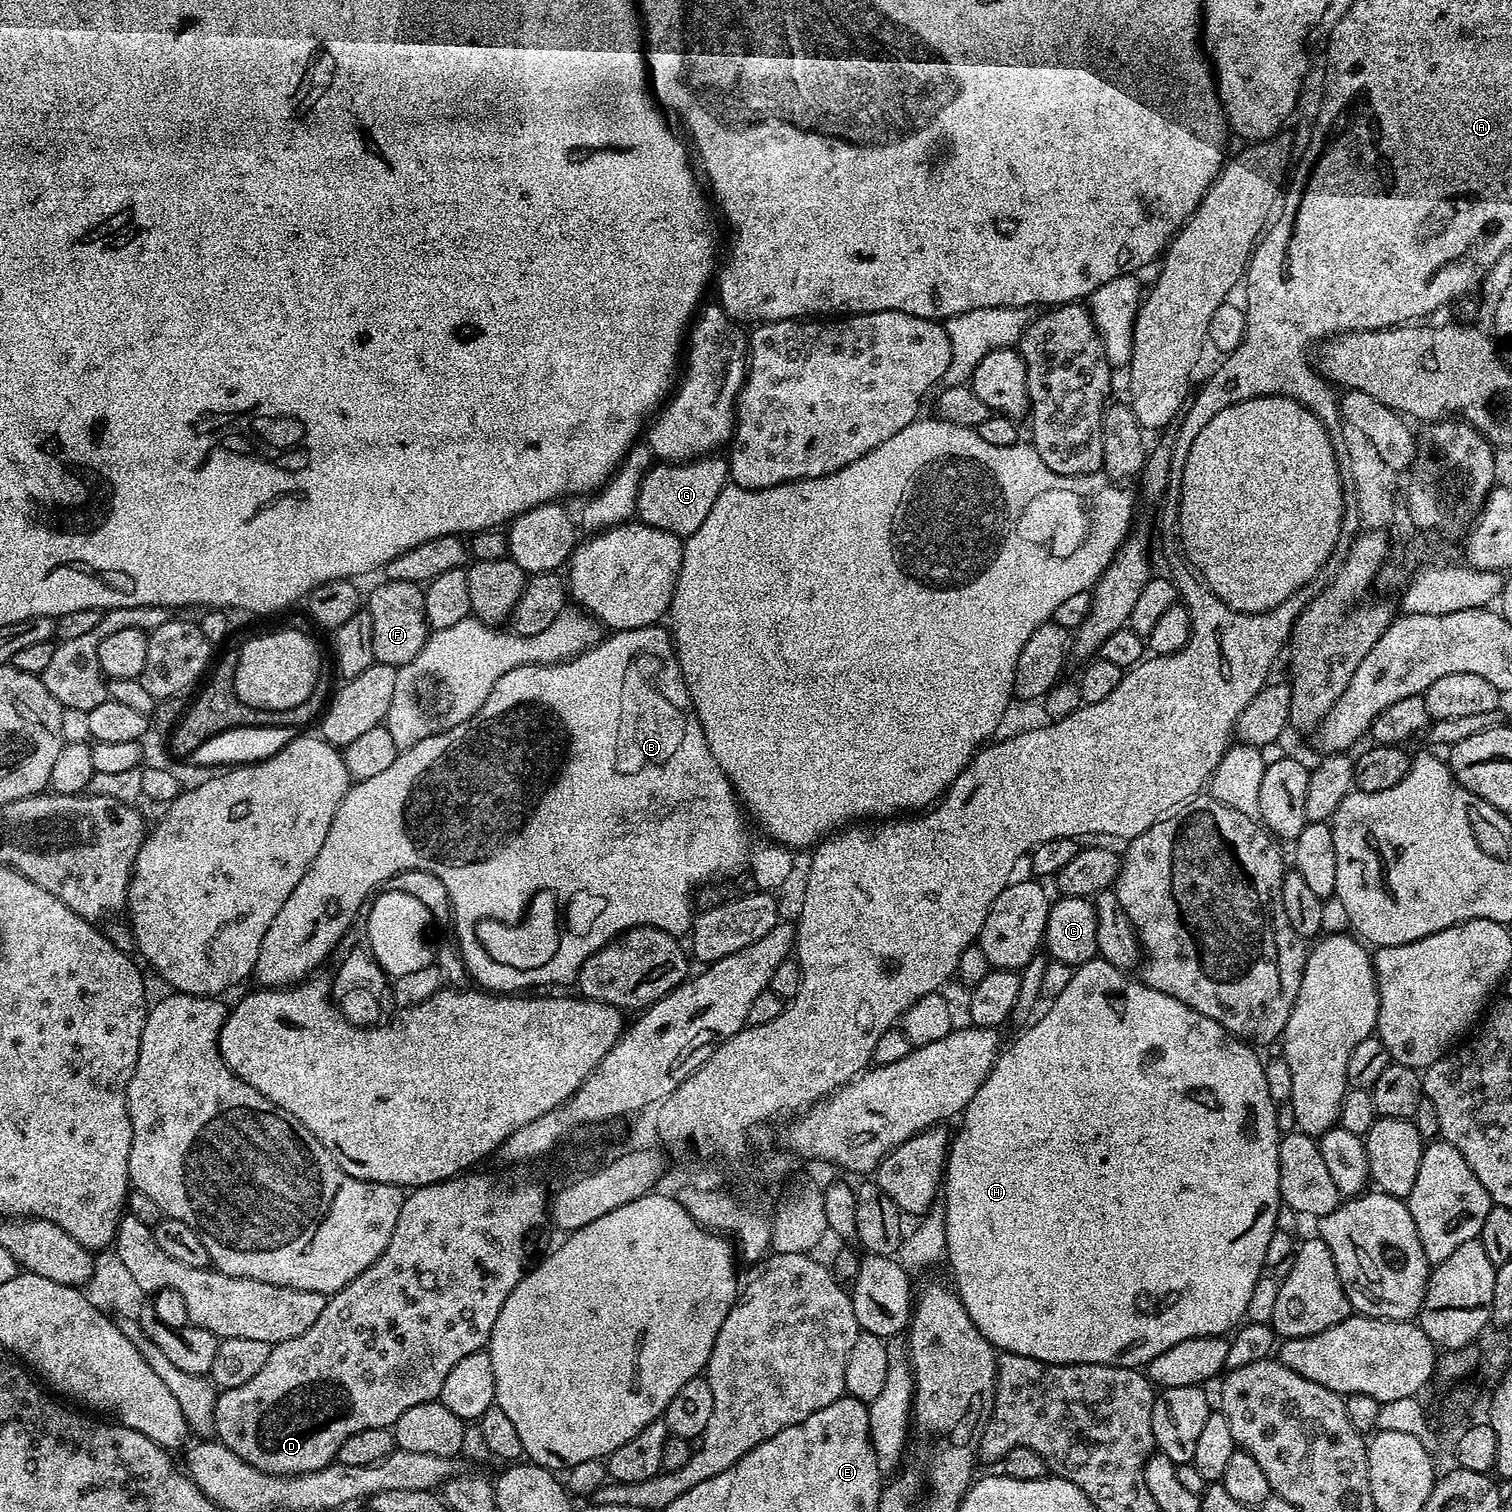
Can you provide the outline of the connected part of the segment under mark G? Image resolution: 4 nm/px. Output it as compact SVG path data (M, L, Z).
M709 454L698 460L657 463L648 469L640 483L636 503L639 523L686 538L702 526L706 514L710 514L718 494L729 480L727 459L720 454Z

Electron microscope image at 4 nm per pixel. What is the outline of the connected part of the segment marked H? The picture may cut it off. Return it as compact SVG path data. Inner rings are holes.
M1097 958L1079 965L1075 969L1074 979L1066 985L1066 990L1051 1001L1044 1013L1041 1011L1023 1029L1024 1032L1012 1045L1005 1047L996 1057L996 1065L990 1070L986 1082L978 1086L978 1094L964 1107L959 1117L960 1129L956 1136L951 1137L948 1158L942 1181L942 1207L946 1222L946 1242L948 1243L947 1267L952 1267L952 1280L956 1293L960 1295L962 1306L966 1306L966 1314L970 1314L970 1322L978 1326L978 1330L992 1343L992 1347L1001 1353L1013 1352L1026 1358L1041 1360L1047 1364L1109 1364L1111 1368L1135 1368L1147 1366L1162 1350L1170 1350L1170 1346L1178 1346L1178 1342L1203 1336L1224 1336L1231 1333L1247 1317L1250 1306L1250 1294L1254 1286L1262 1278L1262 1270L1266 1265L1266 1245L1270 1243L1273 1232L1277 1231L1276 1219L1280 1216L1282 1201L1278 1178L1278 1146L1282 1128L1276 1125L1277 1101L1270 1098L1270 1090L1266 1090L1265 1061L1256 1057L1257 1049L1251 1043L1227 1032L1222 1025L1214 1022L1214 1018L1206 1018L1206 1014L1198 1014L1190 1006L1178 1002L1178 998L1170 998L1170 994L1162 994L1139 979L1124 980L1125 973L1103 958Z

